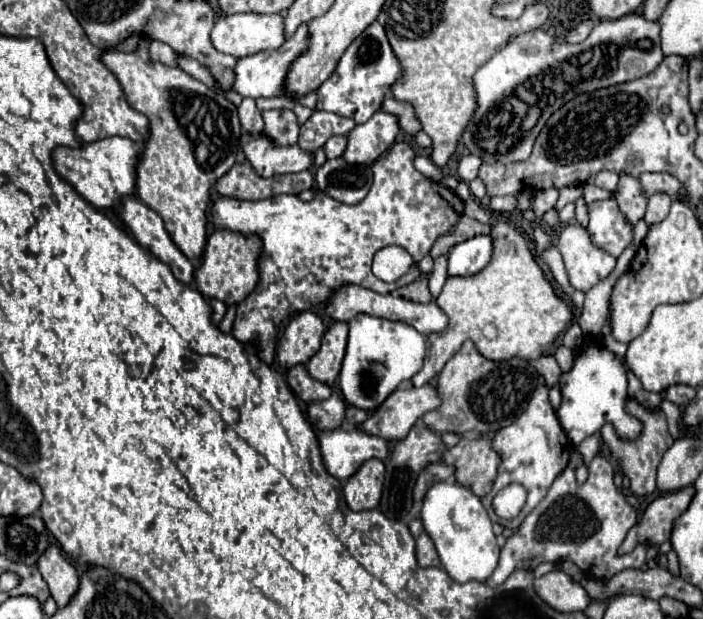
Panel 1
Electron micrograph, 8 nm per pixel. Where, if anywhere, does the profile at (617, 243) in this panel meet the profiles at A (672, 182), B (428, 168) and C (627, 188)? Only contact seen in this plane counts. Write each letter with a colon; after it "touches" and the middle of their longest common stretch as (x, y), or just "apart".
A: apart
B: apart
C: touches (621, 211)

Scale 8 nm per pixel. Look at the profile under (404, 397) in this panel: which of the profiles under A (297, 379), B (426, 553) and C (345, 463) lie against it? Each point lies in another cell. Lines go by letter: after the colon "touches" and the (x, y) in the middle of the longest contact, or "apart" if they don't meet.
A: apart
B: apart
C: touches (375, 435)

